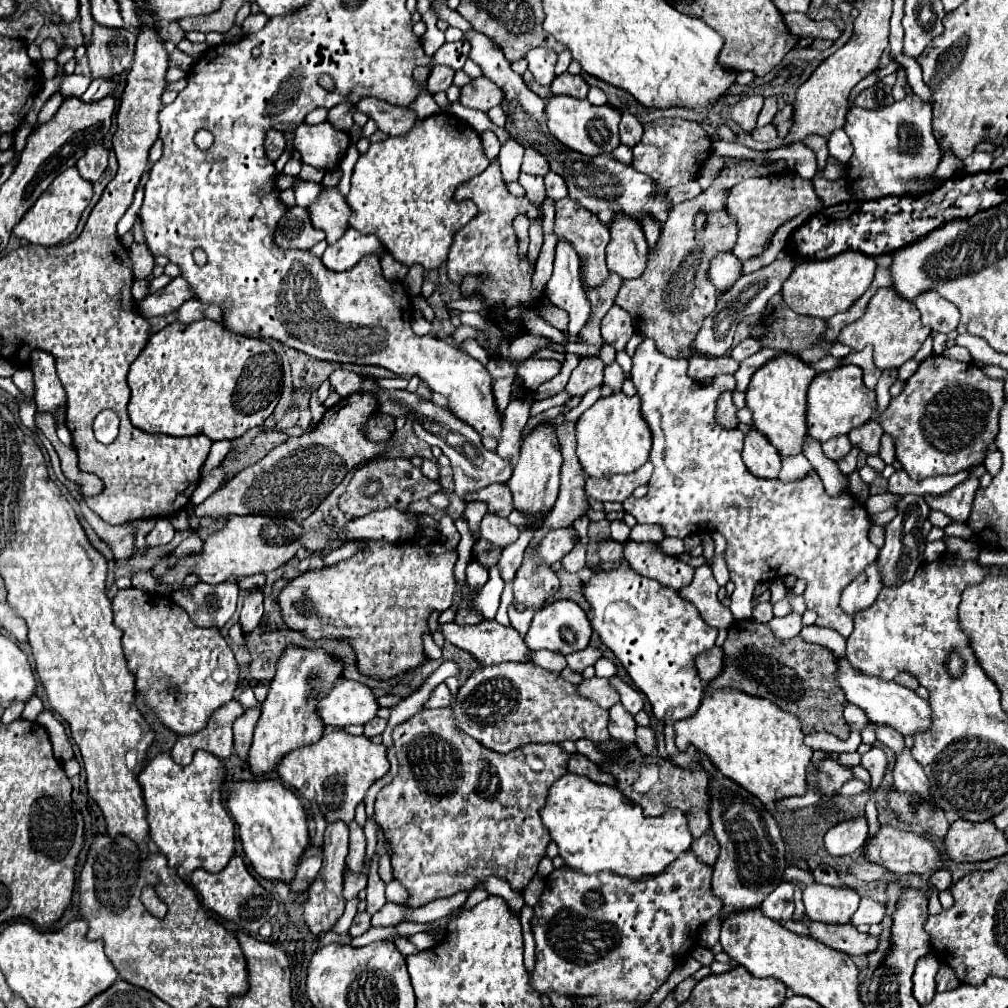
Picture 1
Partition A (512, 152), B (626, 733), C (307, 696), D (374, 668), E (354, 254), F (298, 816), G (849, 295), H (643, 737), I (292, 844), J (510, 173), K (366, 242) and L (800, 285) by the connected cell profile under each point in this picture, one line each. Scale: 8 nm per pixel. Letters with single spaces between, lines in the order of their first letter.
A J
B
C
D
E K
F I
G L
H

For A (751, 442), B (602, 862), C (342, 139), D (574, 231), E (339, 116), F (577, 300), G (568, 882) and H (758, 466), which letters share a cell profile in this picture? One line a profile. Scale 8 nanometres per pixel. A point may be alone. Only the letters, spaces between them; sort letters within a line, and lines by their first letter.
A H
B
C
D
E
F
G

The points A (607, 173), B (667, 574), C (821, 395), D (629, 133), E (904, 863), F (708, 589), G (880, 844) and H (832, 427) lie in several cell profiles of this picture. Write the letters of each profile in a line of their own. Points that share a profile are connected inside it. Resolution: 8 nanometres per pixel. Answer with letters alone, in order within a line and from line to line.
A
B
C H
D
E G
F

